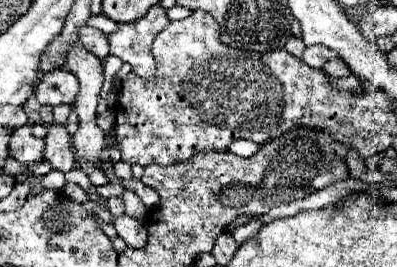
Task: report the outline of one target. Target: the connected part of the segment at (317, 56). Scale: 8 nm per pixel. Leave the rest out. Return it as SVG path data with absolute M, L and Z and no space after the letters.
M307 46L305 48L305 64L309 64L315 70L323 70L323 64L333 58L339 58L339 54L335 50L329 50L327 46Z

